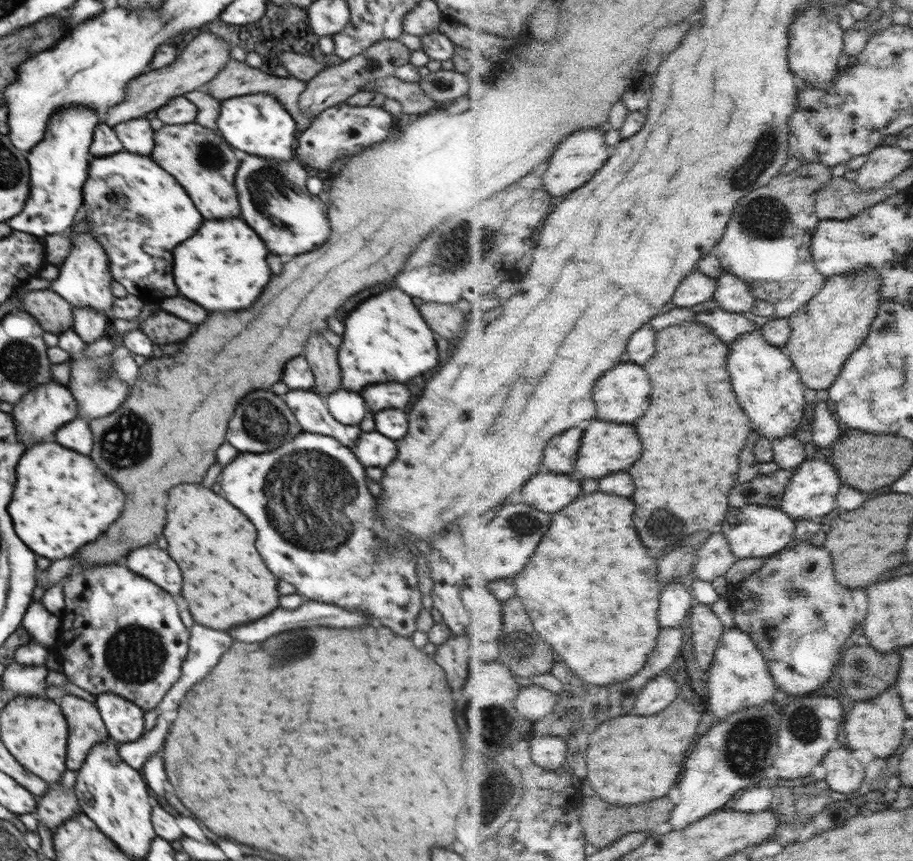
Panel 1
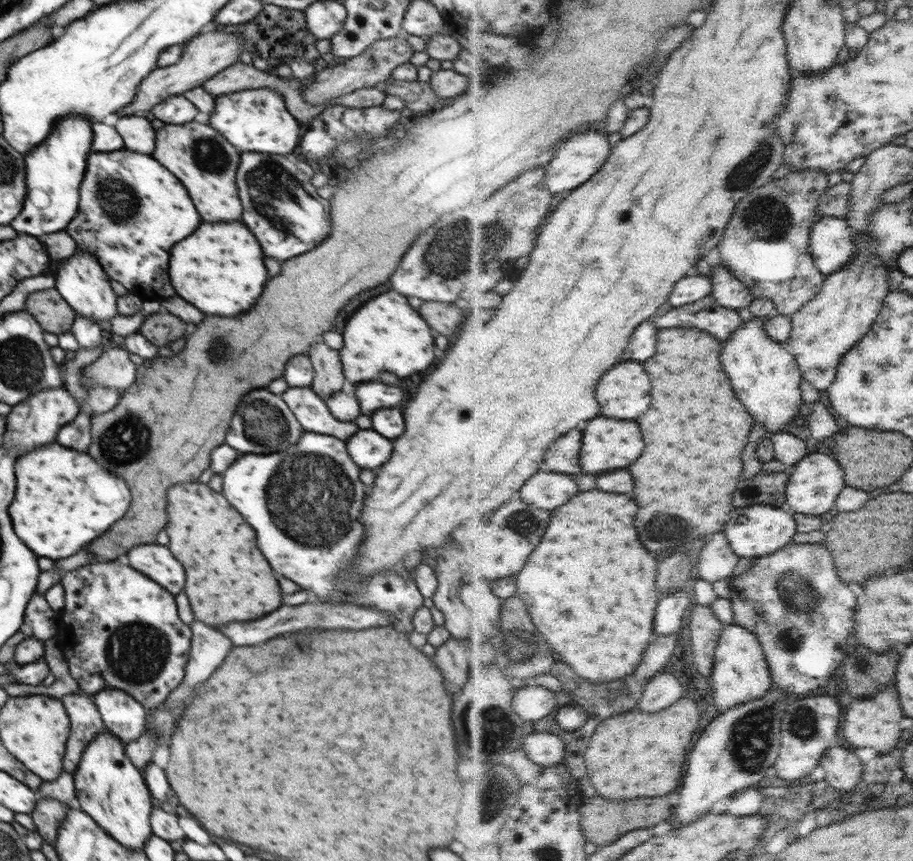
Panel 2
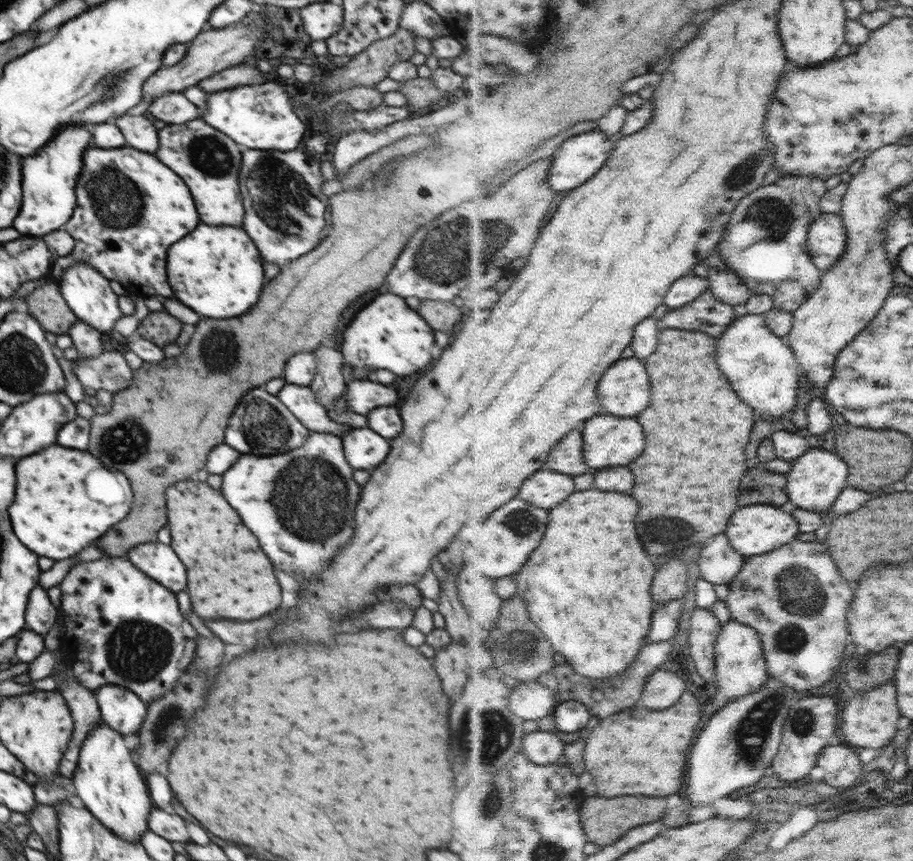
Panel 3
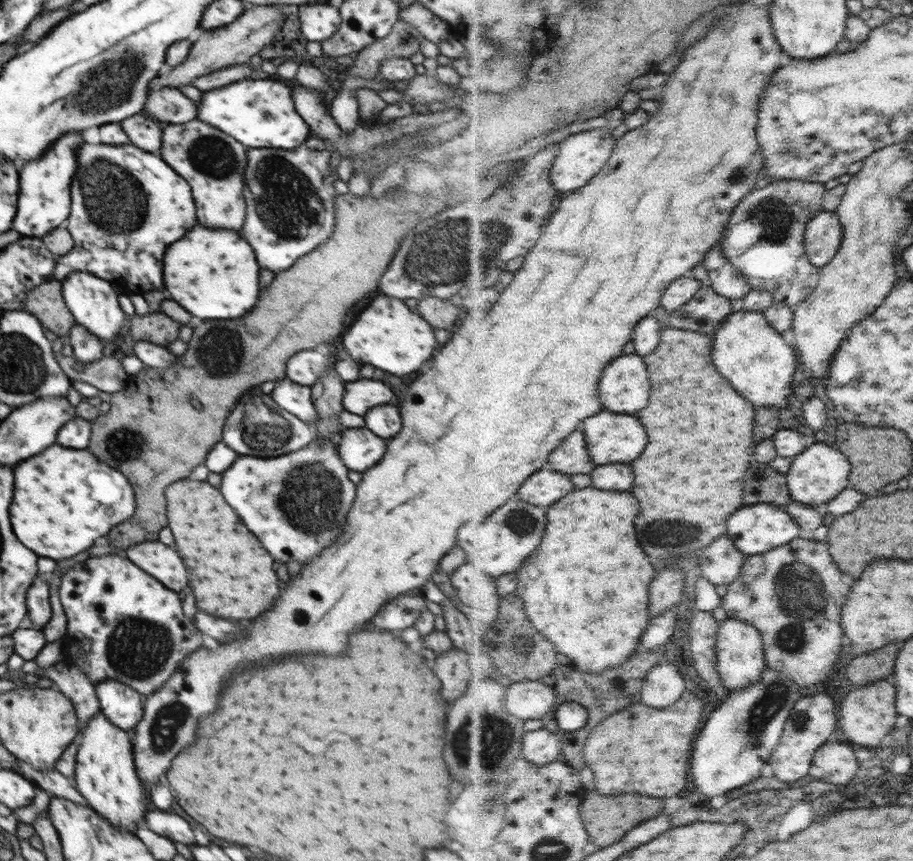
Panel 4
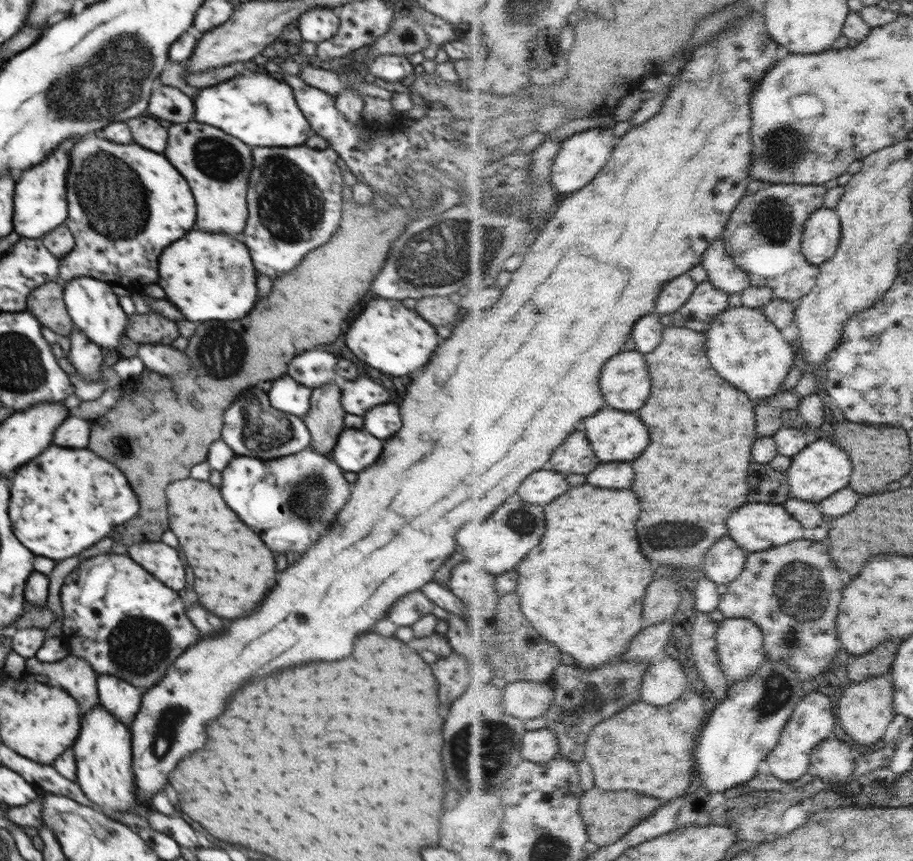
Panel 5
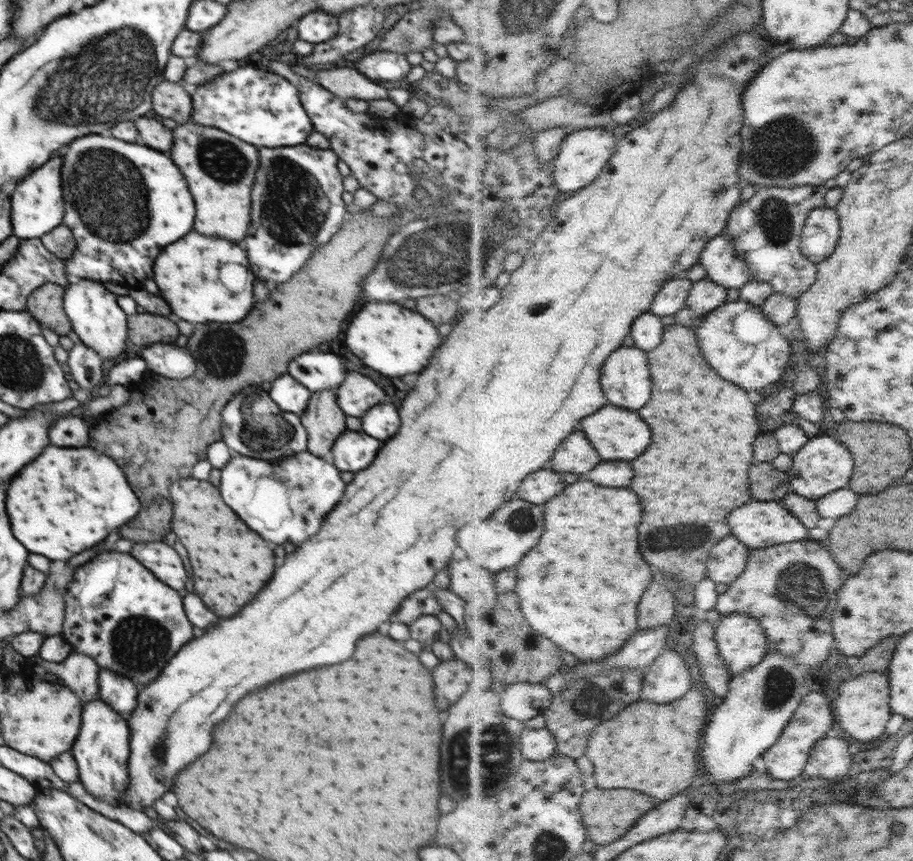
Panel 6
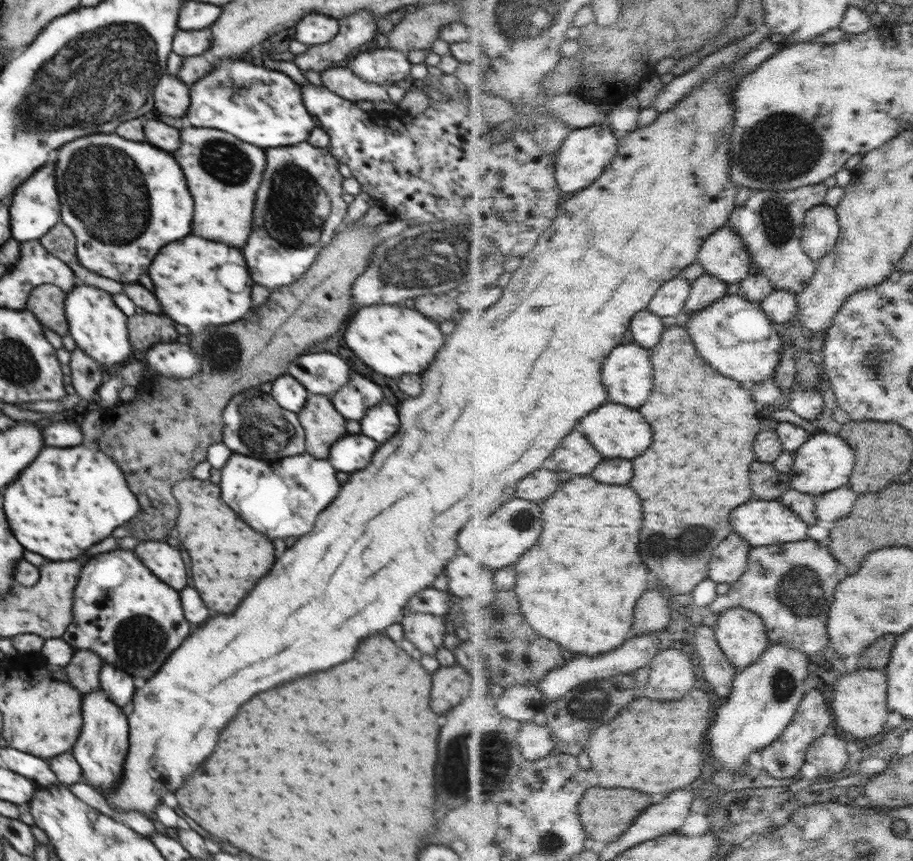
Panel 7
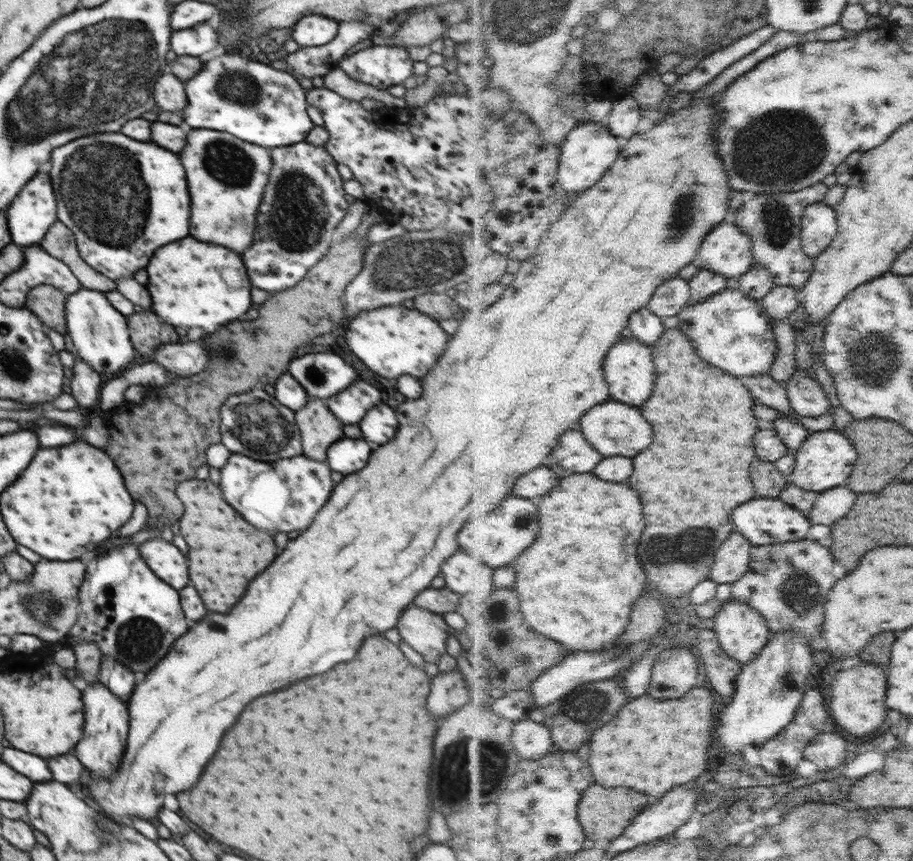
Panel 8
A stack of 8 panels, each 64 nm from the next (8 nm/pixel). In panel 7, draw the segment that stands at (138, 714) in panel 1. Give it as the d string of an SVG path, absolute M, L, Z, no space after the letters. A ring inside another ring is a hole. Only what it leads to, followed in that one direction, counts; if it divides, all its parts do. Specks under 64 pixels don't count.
M103 663L99 674L99 688L122 710L129 710L138 683L132 675L114 664Z

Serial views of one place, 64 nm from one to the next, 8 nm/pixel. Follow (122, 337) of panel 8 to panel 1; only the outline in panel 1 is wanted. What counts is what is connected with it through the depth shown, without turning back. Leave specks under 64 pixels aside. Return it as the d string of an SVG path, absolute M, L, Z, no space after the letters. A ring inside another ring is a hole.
M83 212L76 217L76 220L71 224L72 232L68 233L72 238L72 244L69 255L64 259L64 263L59 267L58 278L53 280L50 284L50 290L59 294L64 300L67 300L74 307L88 307L95 311L101 312L106 316L111 317L113 302L115 296L111 291L111 284L113 277L110 276L110 264L108 264L109 258L104 250L104 247L97 242L96 238L92 236L90 232L90 223L84 222Z

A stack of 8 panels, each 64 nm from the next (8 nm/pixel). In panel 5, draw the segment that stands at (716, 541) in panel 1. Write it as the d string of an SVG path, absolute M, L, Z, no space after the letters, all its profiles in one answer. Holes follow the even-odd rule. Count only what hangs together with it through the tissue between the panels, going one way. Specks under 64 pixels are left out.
M726 535L705 558L704 572L718 584L731 585L746 570L749 553L732 535Z

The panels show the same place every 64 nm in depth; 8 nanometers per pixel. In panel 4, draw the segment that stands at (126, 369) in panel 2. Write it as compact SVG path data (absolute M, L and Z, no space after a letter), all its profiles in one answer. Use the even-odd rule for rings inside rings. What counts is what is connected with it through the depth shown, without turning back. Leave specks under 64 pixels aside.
M114 355L105 356L84 364L74 356L58 358L58 364L73 381L88 382L98 390L115 393L127 384L130 375L122 368L121 360Z

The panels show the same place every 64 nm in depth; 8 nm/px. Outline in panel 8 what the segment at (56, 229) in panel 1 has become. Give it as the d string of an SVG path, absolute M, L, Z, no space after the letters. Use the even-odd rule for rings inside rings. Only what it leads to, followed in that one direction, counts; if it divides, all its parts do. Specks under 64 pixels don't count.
M48 174L34 176L29 182L6 212L12 242L21 247L40 242L56 222L56 200Z

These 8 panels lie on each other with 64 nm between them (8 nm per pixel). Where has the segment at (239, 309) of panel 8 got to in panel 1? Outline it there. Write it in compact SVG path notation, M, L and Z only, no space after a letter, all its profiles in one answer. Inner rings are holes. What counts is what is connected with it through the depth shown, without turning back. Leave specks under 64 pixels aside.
M206 220L190 240L174 248L174 280L180 294L210 312L248 308L270 282L266 256L260 236L244 220Z

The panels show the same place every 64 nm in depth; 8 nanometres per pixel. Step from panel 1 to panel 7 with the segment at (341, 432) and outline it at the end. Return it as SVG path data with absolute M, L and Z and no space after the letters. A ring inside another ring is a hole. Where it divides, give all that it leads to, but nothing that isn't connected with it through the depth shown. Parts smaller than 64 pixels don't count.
M287 373L273 382L271 395L282 408L298 414L305 407L310 393L301 382Z

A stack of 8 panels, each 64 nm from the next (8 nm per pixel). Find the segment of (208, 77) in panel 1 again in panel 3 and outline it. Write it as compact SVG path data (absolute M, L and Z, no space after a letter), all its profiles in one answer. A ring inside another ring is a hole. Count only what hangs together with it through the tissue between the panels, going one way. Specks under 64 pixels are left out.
M254 12L247 16L244 21L232 26L222 29L206 27L198 36L188 42L188 50L179 63L171 67L160 68L149 79L145 80L142 87L143 99L150 104L152 100L167 92L183 92L187 88L196 86L206 77L242 63L247 56L252 55L257 50L261 38L267 31L268 18L271 16Z

